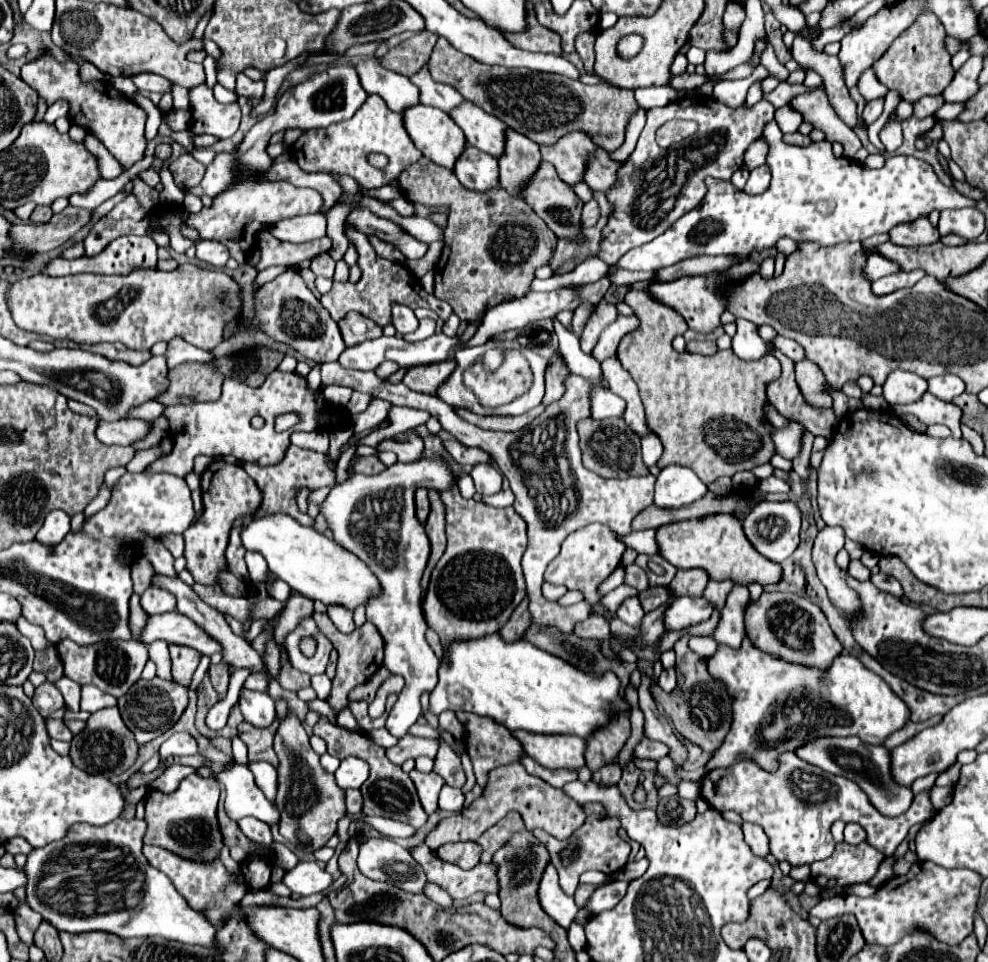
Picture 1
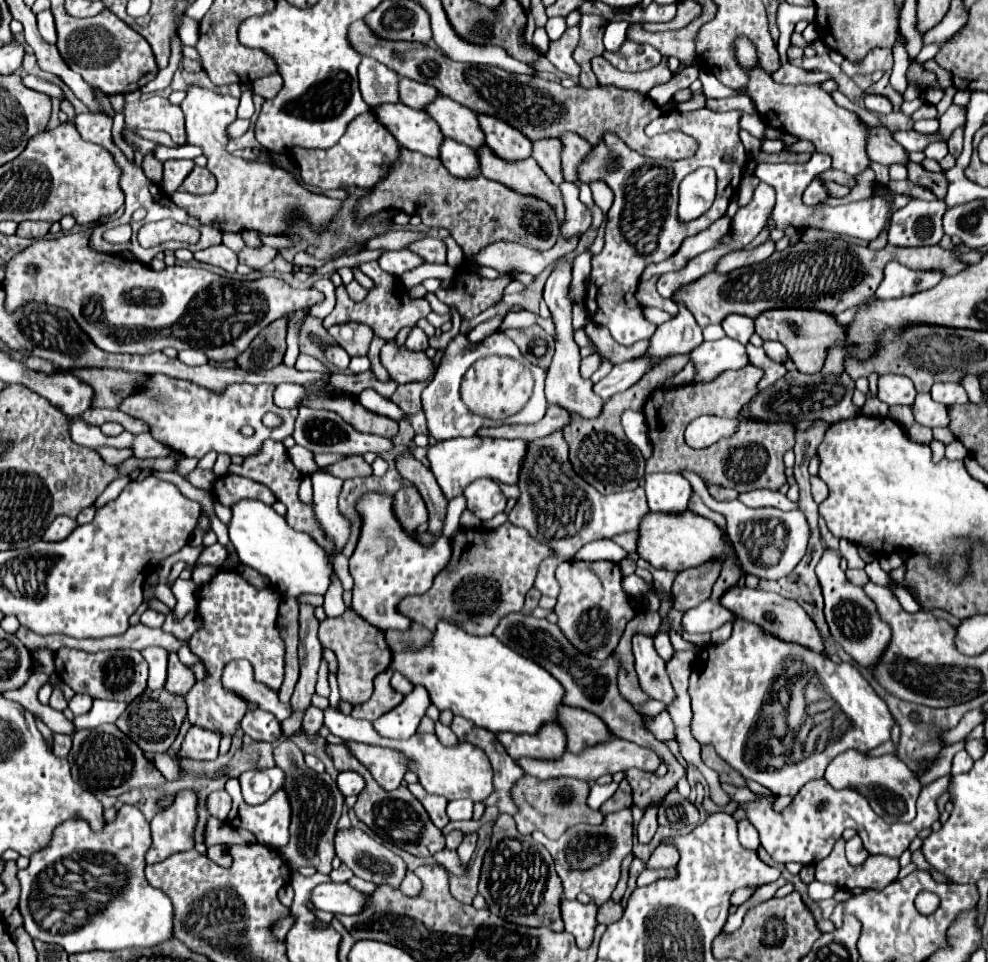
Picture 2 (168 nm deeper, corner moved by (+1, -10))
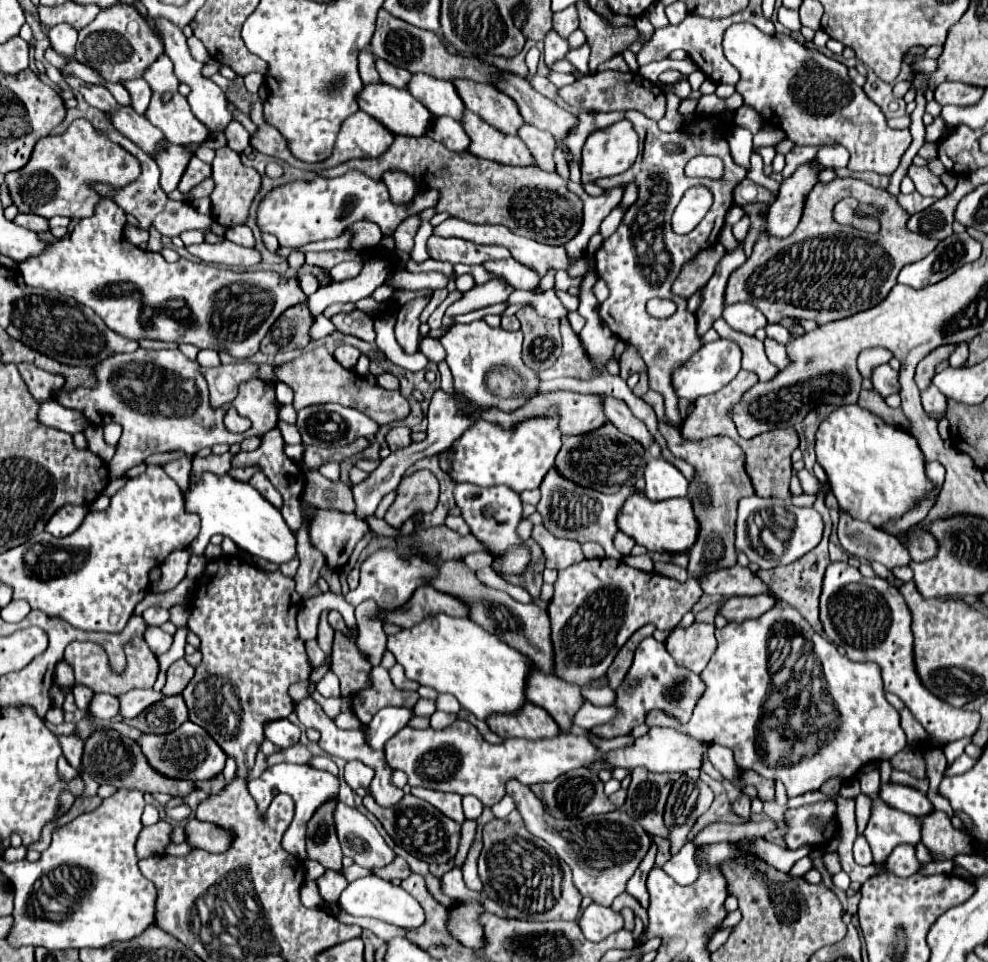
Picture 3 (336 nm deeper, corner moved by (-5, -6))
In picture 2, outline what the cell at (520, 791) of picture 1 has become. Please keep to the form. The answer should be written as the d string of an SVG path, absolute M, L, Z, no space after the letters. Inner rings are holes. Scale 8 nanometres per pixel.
M522 776L514 786L512 786L512 800L518 806L518 812L514 814L516 826L520 834L532 834L534 830L544 832L548 838L556 840L564 830L570 826L576 826L580 822L588 824L600 824L604 816L598 810L590 810L586 806L586 796L588 796L590 786L584 780L576 778L552 778L552 780L538 780L534 776Z

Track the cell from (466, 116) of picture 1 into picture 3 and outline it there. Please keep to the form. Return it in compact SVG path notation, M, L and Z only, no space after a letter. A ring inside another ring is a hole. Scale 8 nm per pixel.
M412 74L406 90L434 116L450 116L454 120L462 118L464 102L452 82L430 78L428 74Z

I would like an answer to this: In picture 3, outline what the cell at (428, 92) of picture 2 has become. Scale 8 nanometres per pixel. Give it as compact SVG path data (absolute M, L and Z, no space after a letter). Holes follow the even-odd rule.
M376 58L376 70L378 70L382 82L392 84L396 88L406 88L406 84L410 80L410 72L396 68L396 66L390 66L390 62L386 62L382 58Z

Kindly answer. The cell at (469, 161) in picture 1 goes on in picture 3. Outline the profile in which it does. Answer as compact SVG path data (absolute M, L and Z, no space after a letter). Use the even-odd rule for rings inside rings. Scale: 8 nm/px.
M434 118L426 136L442 142L448 150L454 150L454 152L464 152L468 150L468 144L470 144L470 138L466 136L462 124L454 122L454 118Z

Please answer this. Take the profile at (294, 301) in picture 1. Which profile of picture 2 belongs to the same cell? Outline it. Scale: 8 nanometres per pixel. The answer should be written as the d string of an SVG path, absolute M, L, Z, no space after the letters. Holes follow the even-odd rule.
M336 344L326 346L324 356L326 356L326 360L328 360L330 364L334 364L338 370L346 370L346 368L348 368L350 356L348 356L348 354L344 354L344 350L340 350L340 346L336 346Z

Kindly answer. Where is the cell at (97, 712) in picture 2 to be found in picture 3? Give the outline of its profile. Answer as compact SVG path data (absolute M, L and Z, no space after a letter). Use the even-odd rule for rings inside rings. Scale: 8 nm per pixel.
M130 690L120 696L120 716L134 718L154 702L160 702L162 698L164 694L156 690Z

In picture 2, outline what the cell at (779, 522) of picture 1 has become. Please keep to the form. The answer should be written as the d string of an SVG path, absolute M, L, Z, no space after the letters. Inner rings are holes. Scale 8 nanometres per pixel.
M682 472L682 474L690 480L694 492L702 498L702 502L708 508L726 516L728 536L730 536L730 540L736 548L736 554L740 558L740 566L746 574L754 574L758 578L768 578L768 580L778 580L782 576L788 576L796 568L796 564L806 554L806 544L808 544L808 538L810 538L806 518L800 510L784 512L784 510L778 510L778 508L748 508L738 500L718 502L708 494L706 486L702 484L702 480L694 472ZM774 528L782 528L784 532L774 536Z

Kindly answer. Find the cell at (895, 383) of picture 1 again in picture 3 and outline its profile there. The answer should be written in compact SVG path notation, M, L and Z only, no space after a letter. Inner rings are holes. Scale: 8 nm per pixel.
M880 364L872 370L872 386L874 390L886 398L890 394L898 394L898 372L890 368L890 364Z

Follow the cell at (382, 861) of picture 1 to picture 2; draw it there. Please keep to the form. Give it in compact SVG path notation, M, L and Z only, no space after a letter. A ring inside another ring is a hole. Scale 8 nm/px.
M348 828L348 830L336 834L334 844L336 844L336 856L354 872L354 876L374 882L374 884L388 884L394 890L400 888L400 884L408 872L406 862L398 854L392 854L386 846L372 840L366 832L358 830L358 828Z

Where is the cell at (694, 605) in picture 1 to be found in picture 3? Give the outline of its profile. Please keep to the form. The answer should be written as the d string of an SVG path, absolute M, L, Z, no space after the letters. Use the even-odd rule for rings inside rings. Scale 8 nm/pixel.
M758 594L758 596L734 596L718 610L728 618L728 622L744 622L748 618L758 618L764 612L776 606L776 596Z

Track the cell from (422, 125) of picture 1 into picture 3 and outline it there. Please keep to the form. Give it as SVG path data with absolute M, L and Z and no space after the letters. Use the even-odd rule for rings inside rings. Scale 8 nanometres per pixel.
M378 82L364 86L356 102L362 112L382 122L394 134L424 136L430 128L432 114L412 94L408 94L408 90L398 90Z

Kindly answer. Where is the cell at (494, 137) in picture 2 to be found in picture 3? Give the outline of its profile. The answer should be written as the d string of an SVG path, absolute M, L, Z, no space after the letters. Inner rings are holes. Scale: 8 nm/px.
M452 82L462 98L464 106L484 118L488 124L498 128L504 134L516 134L518 126L522 126L522 116L518 114L516 102L506 98L506 94L498 92L494 86L486 86L482 82Z

